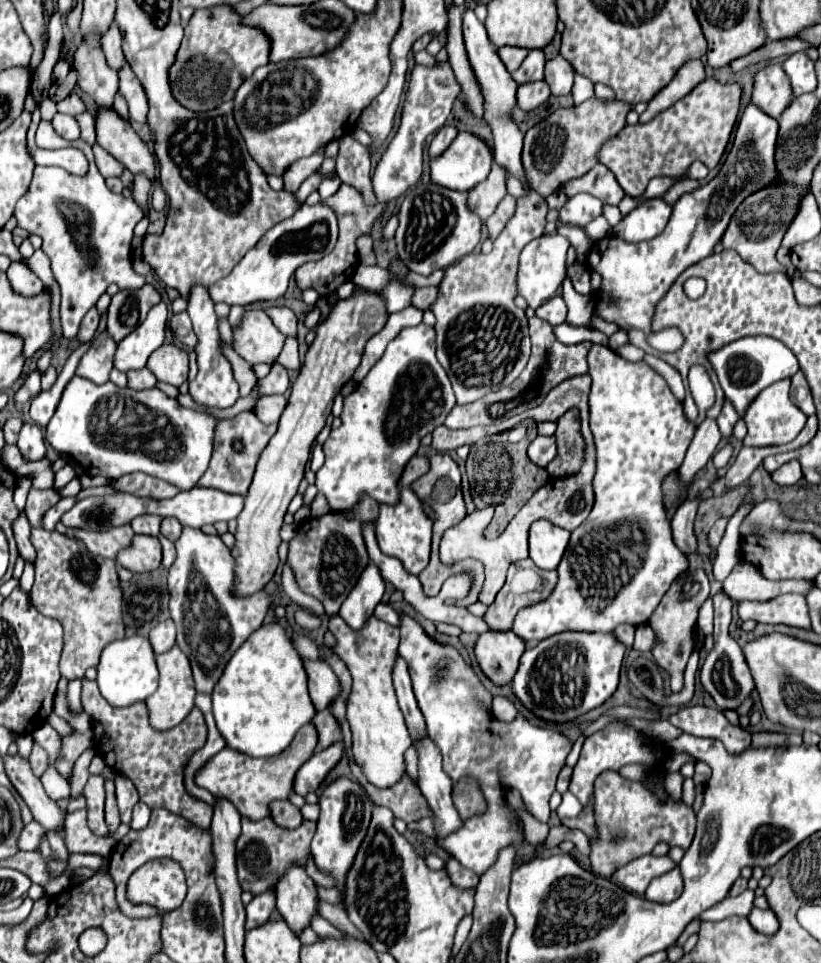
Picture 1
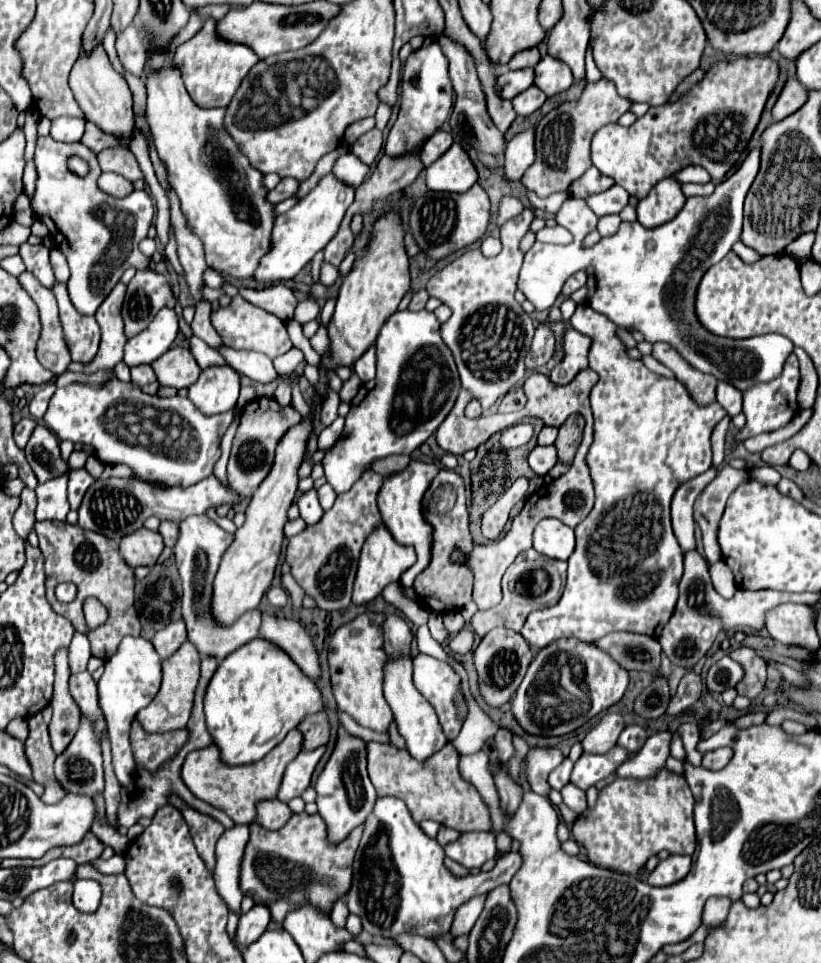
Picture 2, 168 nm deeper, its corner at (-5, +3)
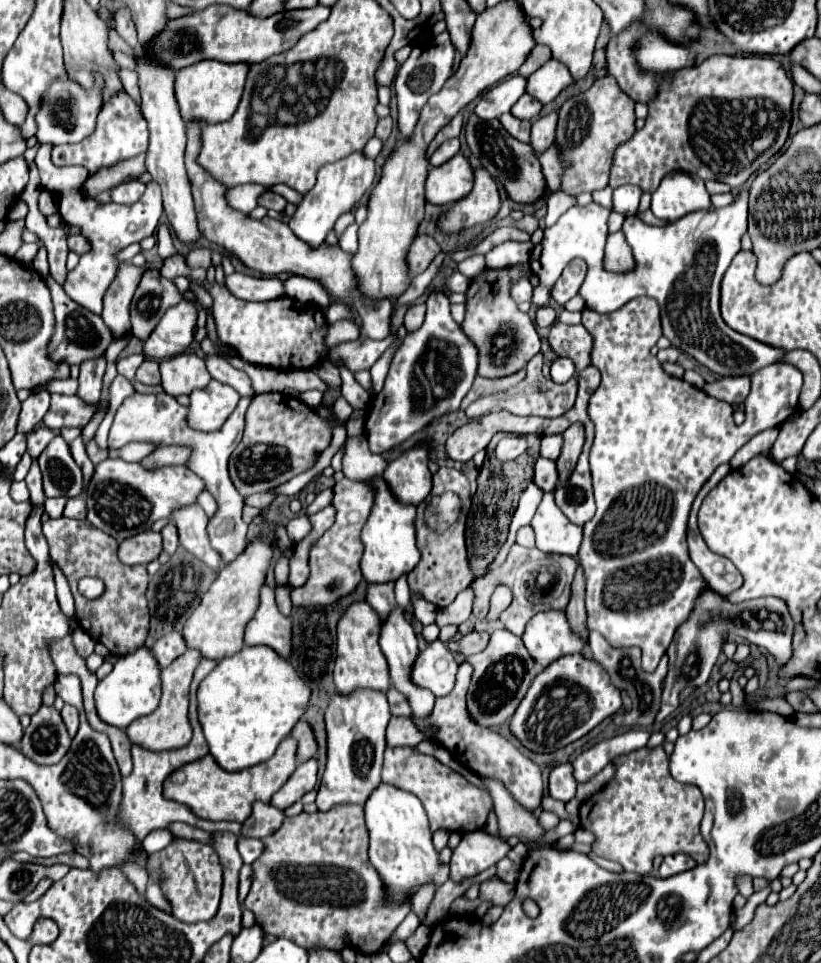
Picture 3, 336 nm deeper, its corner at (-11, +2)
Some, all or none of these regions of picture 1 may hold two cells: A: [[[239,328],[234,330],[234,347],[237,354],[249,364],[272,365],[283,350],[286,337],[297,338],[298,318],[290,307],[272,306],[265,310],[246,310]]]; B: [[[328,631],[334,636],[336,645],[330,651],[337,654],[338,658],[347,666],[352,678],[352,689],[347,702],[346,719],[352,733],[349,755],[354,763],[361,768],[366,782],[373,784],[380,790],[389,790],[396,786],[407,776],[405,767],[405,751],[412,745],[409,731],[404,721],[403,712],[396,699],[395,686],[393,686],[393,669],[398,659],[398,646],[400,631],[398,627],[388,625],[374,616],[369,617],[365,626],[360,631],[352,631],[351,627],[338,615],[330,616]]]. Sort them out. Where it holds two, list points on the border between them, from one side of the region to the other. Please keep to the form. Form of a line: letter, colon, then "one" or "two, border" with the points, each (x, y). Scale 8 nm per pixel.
A: two, border (266, 311), (272, 323), (286, 336)
B: one

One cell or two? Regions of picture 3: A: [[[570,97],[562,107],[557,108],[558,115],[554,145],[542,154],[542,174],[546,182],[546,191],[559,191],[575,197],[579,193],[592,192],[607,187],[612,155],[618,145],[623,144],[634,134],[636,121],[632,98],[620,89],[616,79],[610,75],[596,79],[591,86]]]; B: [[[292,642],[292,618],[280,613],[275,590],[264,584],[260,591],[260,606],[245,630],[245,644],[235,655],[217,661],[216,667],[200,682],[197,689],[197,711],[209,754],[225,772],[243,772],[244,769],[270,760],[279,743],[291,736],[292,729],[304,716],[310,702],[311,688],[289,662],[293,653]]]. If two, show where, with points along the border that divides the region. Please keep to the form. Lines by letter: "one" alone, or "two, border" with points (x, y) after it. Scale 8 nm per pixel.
A: two, border (554, 143), (562, 162), (562, 174), (558, 190)
B: two, border (244, 644), (265, 644), (288, 660)

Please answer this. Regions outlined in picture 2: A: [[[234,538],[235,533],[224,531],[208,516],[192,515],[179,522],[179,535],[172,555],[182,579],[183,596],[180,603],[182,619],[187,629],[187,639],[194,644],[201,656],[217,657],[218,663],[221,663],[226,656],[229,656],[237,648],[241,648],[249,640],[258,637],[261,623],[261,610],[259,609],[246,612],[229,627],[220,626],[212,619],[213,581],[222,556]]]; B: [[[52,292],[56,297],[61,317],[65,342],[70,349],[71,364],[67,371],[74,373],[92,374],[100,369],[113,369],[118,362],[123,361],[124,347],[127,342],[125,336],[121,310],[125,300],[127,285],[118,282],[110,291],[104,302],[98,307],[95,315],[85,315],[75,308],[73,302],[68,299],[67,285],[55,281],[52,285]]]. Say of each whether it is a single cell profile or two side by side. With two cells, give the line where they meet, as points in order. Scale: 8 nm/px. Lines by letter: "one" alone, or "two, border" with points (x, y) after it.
A: one
B: two, border (95, 315), (100, 330), (96, 355), (88, 365), (73, 361)

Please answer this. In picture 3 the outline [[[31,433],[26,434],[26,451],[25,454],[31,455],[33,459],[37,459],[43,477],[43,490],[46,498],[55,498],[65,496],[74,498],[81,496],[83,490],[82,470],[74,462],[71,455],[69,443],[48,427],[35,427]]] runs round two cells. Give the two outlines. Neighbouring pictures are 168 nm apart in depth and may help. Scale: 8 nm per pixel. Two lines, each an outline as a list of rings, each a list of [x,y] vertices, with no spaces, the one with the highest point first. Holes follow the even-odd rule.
[[[35,427],[31,433],[26,434],[26,451],[25,454],[31,455],[33,459],[37,459],[42,450],[48,446],[48,442],[57,436],[57,432],[54,432],[48,427]]]
[[[59,433],[42,450],[37,463],[43,477],[46,498],[74,498],[84,493],[82,470],[74,462],[69,443]]]

